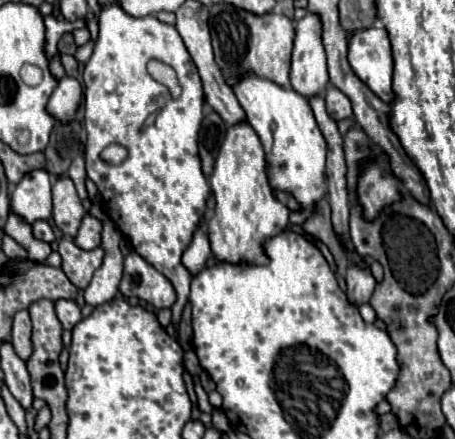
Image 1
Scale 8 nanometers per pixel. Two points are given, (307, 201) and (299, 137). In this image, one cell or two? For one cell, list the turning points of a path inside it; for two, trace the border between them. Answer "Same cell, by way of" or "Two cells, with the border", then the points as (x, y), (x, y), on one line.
Same cell, by way of (308, 190)

